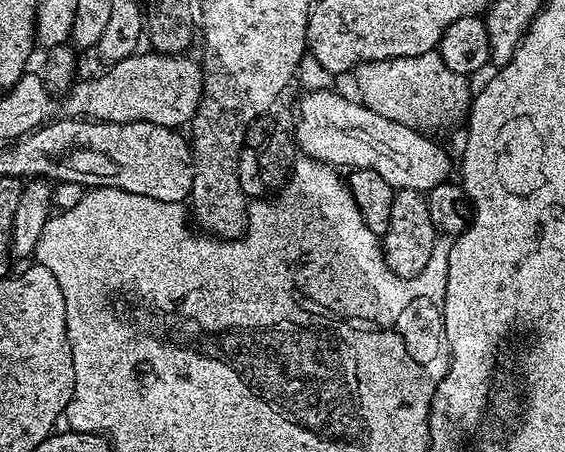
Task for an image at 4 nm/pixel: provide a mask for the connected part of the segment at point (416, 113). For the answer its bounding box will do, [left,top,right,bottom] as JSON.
[352,50,470,134]

